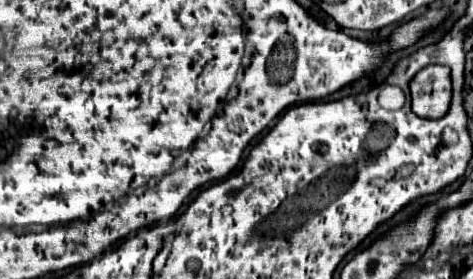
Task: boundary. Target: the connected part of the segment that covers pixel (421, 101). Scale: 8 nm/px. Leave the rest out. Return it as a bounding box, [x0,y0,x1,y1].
[411,66,451,118]

